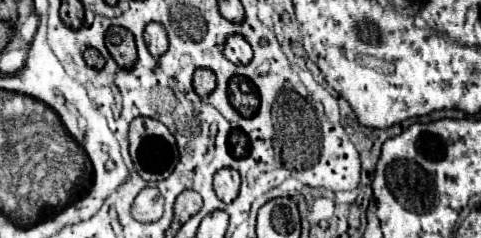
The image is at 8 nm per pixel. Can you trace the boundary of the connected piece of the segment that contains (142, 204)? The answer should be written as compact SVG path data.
M151 184L143 188L133 202L133 218L139 222L155 222L163 216L163 196Z

